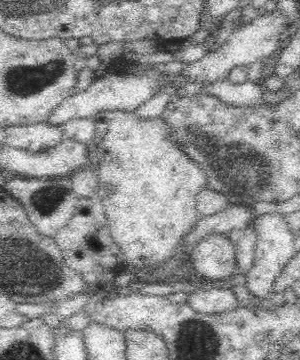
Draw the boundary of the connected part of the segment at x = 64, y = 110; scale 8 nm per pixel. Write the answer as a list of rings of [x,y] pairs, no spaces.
[[[112,74],[97,78],[87,89],[74,93],[70,98],[62,102],[46,123],[62,126],[71,118],[88,118],[100,111],[133,112],[135,108],[138,108],[138,106],[141,106],[168,86],[168,82],[166,84],[159,84],[153,78],[142,77],[137,74]]]

